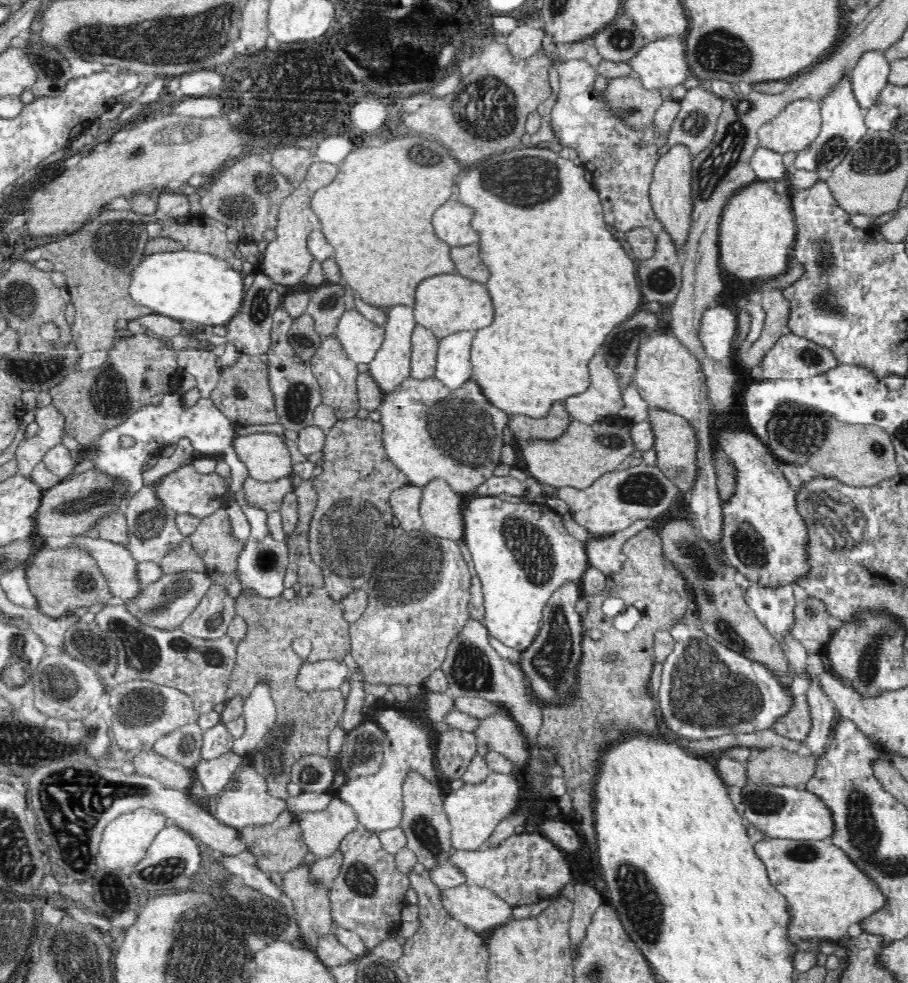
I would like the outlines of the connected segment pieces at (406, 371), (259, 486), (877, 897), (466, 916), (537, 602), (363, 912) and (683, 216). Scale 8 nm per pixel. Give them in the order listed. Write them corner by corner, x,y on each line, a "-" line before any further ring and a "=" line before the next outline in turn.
404,303
399,305
390,305
386,308
387,319
384,322
384,342
380,346
380,350
376,352
374,360
370,362
369,374
375,379
384,394
392,394
404,379
412,378
410,371
410,354
412,354
412,329
416,326
414,309
=
246,477
243,484
243,495
247,504
257,506
266,512
279,512
282,498
287,493
294,492
292,478
278,478
276,482
260,482
252,477
=
765,838
754,844
754,853
764,863
770,885
784,898
789,913
787,934
790,941
806,939
816,942
831,942
837,944
841,936
859,933
860,922
876,910
885,906
887,897
879,892
876,883
868,879
860,869
849,860
844,851
823,840
794,840
792,838
=
470,883
446,887
441,890
440,900
454,919
478,934
491,933
494,927
513,918
512,905
490,890
=
476,495
464,504
463,542
470,550
474,570
482,585
484,614
488,633
518,652
526,650
542,626
542,611
549,596
566,581
578,585
583,577
589,558
583,542
566,531
562,517
546,503
516,504
504,502
498,495
=
359,828
356,830
356,832
352,832
352,834
348,834
342,842
340,842
340,852
342,853
342,868
340,868
340,874
338,874
338,878
334,880
334,883
332,884
332,887
329,889
329,897
331,900
331,913
333,916
334,922
338,923
340,927
346,927
346,929
356,933
361,939
364,945
366,945
366,948
368,950
372,950
373,948
376,948
378,944
387,938
394,938
389,936
391,932
396,932
396,930
399,928
400,923
402,920
400,920
400,911
402,908
408,904
406,902
406,891
410,887
410,880
408,877
404,876
402,873
398,871
398,868
396,866
396,863
394,862
394,855
392,853
389,853
388,851
384,851
384,848
382,847
382,844
380,843
380,838
378,836
378,833
372,833
371,831
368,831
365,828
=
682,143
668,144
656,162
653,170
653,179
649,188
652,208
655,218
659,220
666,233
670,234
670,239
676,247
678,256
681,248
687,239
688,229
690,228
690,215
692,210
691,197
691,174
692,174
692,154
686,145

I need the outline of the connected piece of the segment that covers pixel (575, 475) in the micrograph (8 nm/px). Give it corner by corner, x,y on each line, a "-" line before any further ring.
619,416
591,423
571,417
565,424
563,431
549,439
548,437
540,437
540,435
528,437
523,441
520,437
509,435
509,439
513,443
515,454
520,458
520,462
524,462
523,470
528,470
528,474
530,474
534,481
537,481
540,485
550,485
553,489
572,486
573,488
584,490
584,488
590,488
606,472
616,472
620,468
620,464
636,449
630,436
631,426
632,423
628,423
627,420

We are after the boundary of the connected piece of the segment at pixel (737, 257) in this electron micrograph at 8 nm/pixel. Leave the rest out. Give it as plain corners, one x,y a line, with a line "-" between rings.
762,179
748,182
727,198
719,218
719,264
750,284
762,284
785,269
795,239
793,213
778,186

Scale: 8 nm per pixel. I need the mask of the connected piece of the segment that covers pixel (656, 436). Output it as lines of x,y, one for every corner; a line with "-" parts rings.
650,408
648,410
648,425
653,433
652,446
656,450
656,466
664,472
669,480
674,482
678,491
683,495
692,490
697,470
695,462
697,453
697,437
695,430
684,418
671,414
666,410

